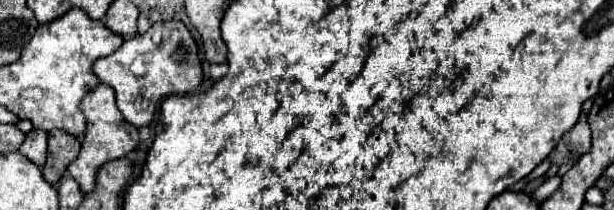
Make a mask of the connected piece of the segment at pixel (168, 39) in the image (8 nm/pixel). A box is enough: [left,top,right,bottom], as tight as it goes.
[93,21,203,127]

